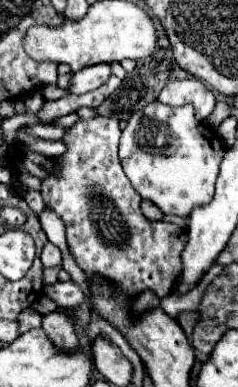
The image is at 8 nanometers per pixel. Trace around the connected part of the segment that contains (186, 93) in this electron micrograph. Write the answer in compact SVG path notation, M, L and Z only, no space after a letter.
M189 78L189 80L173 80L169 82L161 94L159 100L167 106L183 106L183 104L191 104L195 108L195 118L197 120L205 120L213 108L215 108L215 96L213 92L197 78Z

